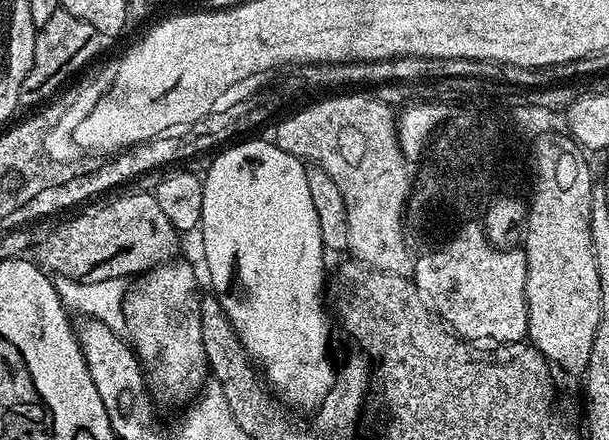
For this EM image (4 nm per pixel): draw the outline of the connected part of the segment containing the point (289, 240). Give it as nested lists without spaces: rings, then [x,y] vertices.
[[[247,139],[244,143],[232,142],[224,146],[220,155],[216,154],[212,161],[212,167],[202,176],[203,180],[203,221],[201,232],[203,231],[203,259],[207,262],[207,275],[211,278],[211,287],[214,298],[219,300],[223,311],[229,317],[231,328],[237,333],[237,337],[243,342],[244,349],[251,357],[251,362],[261,372],[268,388],[288,408],[299,411],[314,412],[318,409],[329,389],[333,389],[337,368],[326,357],[323,346],[325,346],[325,333],[332,330],[332,324],[329,319],[329,311],[325,306],[325,275],[323,279],[323,255],[325,248],[321,241],[321,225],[317,225],[317,209],[313,209],[313,200],[309,198],[309,185],[305,182],[305,173],[307,167],[304,160],[295,155],[285,153],[273,141],[267,143],[263,139]]]

